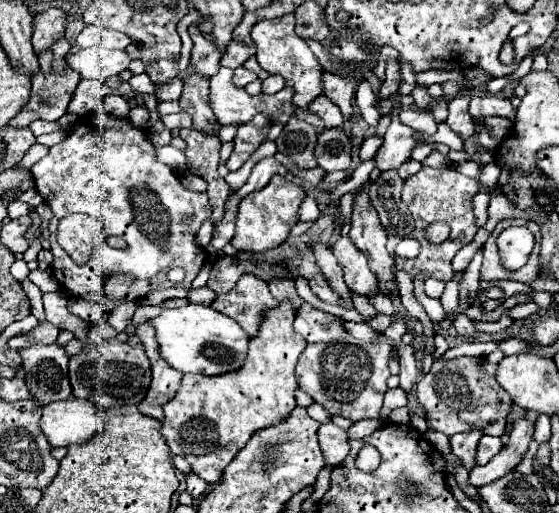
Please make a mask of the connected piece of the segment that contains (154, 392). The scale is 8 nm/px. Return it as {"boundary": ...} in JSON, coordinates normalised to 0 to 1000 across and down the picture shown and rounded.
{"boundary":[[[256,635],[242,651],[252,659],[274,721],[270,752],[263,760],[259,780],[249,788],[249,799],[263,811],[292,819],[292,791],[317,768],[327,729],[288,706],[288,694],[281,690],[281,667],[274,667],[274,643],[267,643],[267,635]]]}

